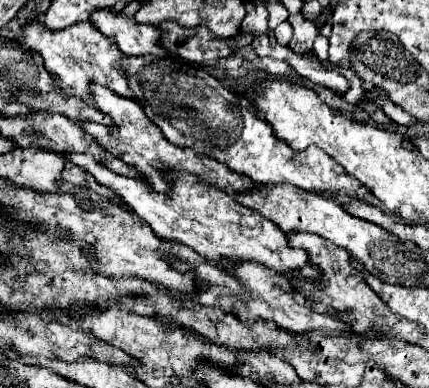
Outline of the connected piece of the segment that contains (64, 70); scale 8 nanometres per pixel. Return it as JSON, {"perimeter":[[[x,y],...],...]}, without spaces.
{"perimeter":[[[31,21],[25,29],[25,43],[29,49],[41,53],[47,71],[53,75],[55,85],[65,91],[67,95],[79,97],[85,103],[93,103],[93,93],[91,93],[91,83],[99,83],[111,91],[115,91],[117,95],[125,95],[133,99],[133,91],[129,89],[129,77],[123,71],[123,67],[119,65],[121,59],[125,57],[121,53],[121,49],[117,47],[117,43],[113,43],[113,39],[101,35],[93,23],[85,21],[85,23],[77,23],[73,27],[67,27],[65,31],[49,31],[47,27],[43,27],[41,21]]]}

